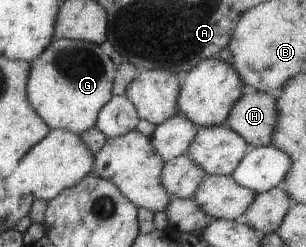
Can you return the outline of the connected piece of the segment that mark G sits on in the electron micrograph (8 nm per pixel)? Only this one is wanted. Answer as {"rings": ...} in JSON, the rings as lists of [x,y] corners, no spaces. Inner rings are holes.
{"rings":[[[65,38],[53,43],[30,63],[27,83],[29,103],[49,125],[81,134],[96,127],[98,114],[111,101],[117,66],[100,45]]]}

